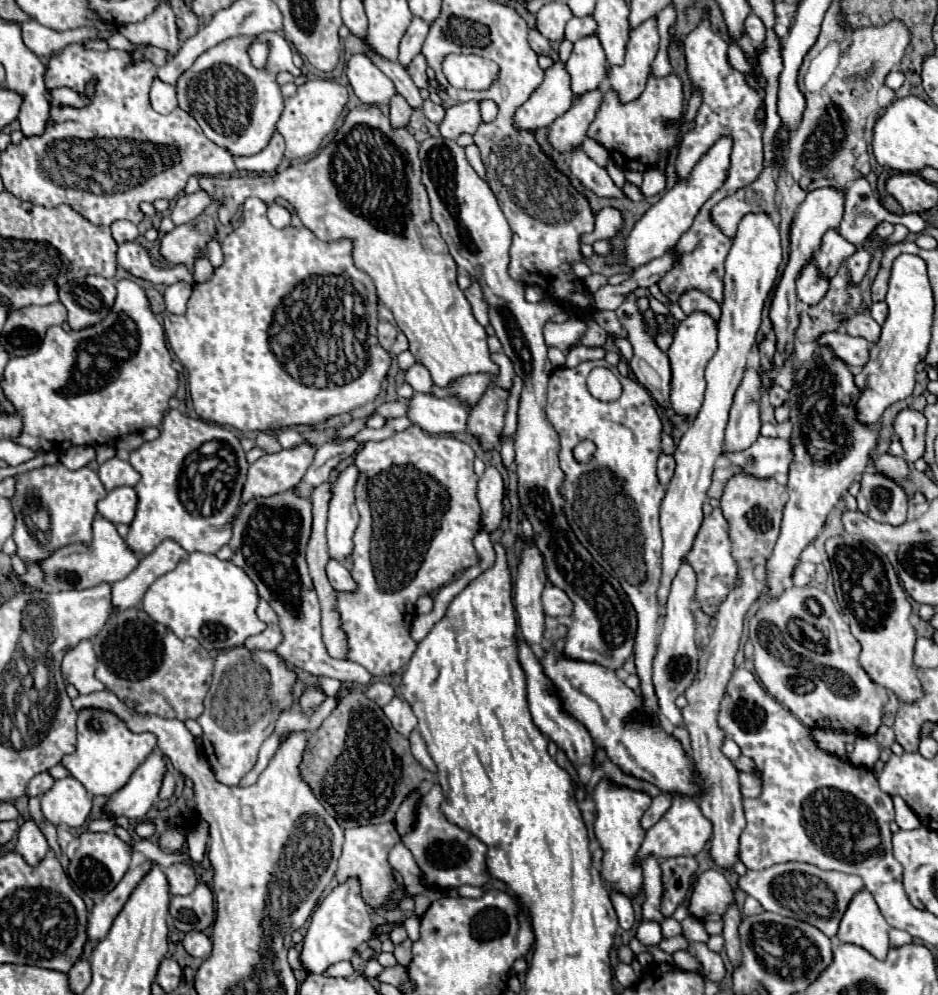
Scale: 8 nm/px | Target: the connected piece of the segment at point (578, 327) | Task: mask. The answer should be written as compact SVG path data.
M573 316L569 318L567 322L563 324L557 324L557 322L547 322L545 328L543 328L543 336L545 336L545 344L551 348L559 348L561 352L569 352L571 346L575 346L579 342L579 338L583 336L587 328L587 320L579 318L579 316Z

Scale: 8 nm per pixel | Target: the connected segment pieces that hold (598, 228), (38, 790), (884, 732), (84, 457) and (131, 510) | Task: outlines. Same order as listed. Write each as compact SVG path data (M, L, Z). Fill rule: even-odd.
M605 206L601 212L597 212L593 234L583 236L583 242L593 244L597 240L609 240L609 238L617 236L621 232L621 228L623 228L623 214L613 206Z
M41 772L37 774L31 782L29 782L29 788L27 788L27 796L43 796L51 786L53 786L53 778L49 772Z
M882 725L875 734L875 739L883 747L890 747L895 742L895 734L892 728Z
M91 446L69 448L69 452L61 452L61 456L59 456L61 464L69 470L79 470L79 468L87 466L93 458L95 458L95 448L91 448Z
M129 486L111 490L103 500L97 502L97 510L103 518L113 524L131 524L137 512L137 492Z

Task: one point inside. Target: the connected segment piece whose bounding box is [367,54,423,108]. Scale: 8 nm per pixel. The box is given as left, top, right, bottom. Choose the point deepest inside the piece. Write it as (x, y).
(398, 74)

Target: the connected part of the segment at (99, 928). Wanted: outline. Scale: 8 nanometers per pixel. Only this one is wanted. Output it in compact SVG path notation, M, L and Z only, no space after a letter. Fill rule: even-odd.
M145 860L141 862L137 868L131 868L123 880L103 898L101 904L97 904L93 910L91 910L91 916L89 916L89 926L87 926L87 936L89 940L101 940L113 920L117 918L117 914L121 912L121 908L125 906L125 902L129 900L131 892L137 888L137 884L145 878L145 874L153 868L153 862L151 860Z

